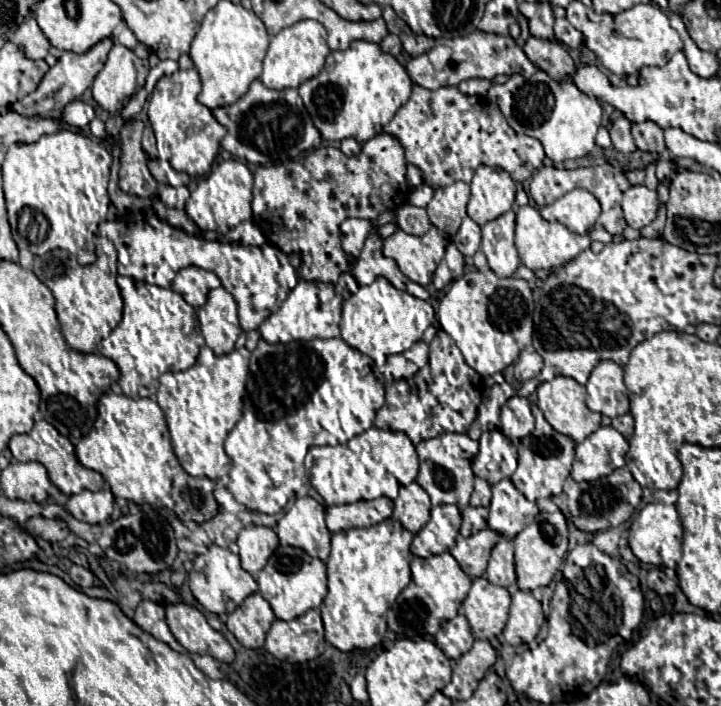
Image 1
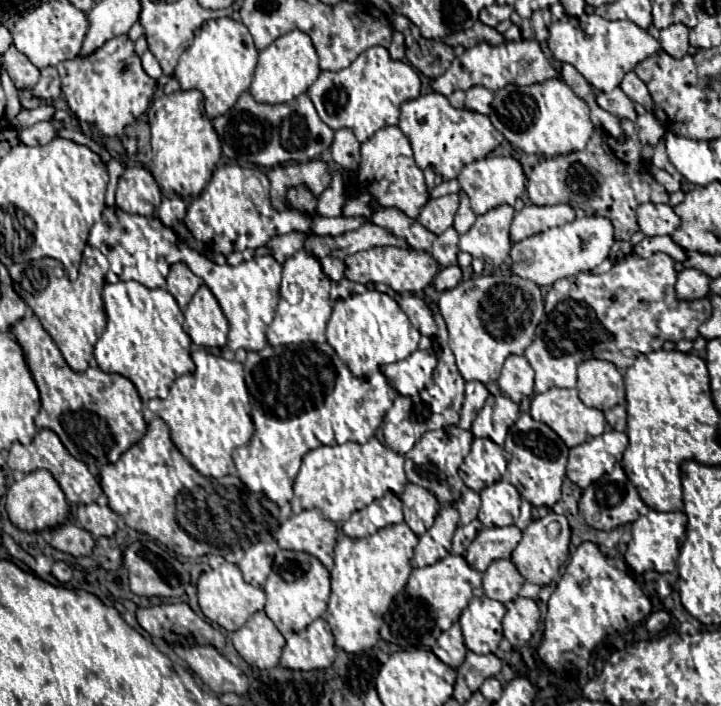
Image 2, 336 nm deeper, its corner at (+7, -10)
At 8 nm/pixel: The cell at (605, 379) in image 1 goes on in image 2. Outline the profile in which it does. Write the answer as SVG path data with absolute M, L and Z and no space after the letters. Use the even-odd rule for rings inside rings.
M585 360L577 370L579 398L585 406L607 410L625 404L625 386L621 372L607 360Z

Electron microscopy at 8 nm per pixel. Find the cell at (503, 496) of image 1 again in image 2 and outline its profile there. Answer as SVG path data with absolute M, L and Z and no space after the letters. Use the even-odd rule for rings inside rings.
M495 482L481 490L481 512L479 520L483 526L493 528L493 526L509 526L515 524L519 518L519 504L521 504L521 494L517 488L509 482Z

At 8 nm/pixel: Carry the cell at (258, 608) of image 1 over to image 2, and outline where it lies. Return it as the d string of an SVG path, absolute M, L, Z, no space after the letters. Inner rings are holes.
M257 612L241 630L233 634L233 646L247 664L257 668L275 668L285 646L283 634L267 618L265 612Z

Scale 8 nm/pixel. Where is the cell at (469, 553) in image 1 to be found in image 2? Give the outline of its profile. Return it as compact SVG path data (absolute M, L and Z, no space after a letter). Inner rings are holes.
M511 524L503 528L483 528L471 542L465 560L479 572L485 572L493 560L511 558L511 552L521 540L521 530Z

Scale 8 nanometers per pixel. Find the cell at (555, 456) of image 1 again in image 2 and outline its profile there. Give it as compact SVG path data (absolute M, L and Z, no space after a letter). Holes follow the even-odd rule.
M523 412L517 422L511 426L513 448L511 454L519 460L519 470L513 472L513 484L519 494L529 500L533 506L553 506L561 498L562 484L566 478L567 452L565 442L543 422L533 420L527 412Z

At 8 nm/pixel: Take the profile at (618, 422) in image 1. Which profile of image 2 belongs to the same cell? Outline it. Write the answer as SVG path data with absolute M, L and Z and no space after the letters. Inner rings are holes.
M613 406L605 412L605 418L607 422L611 424L611 428L615 430L625 430L625 424L627 424L627 412L625 412L625 406Z

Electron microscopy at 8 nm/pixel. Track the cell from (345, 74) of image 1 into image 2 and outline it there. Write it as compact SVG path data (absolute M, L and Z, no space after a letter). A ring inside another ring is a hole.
M373 46L357 56L357 60L337 72L321 72L317 82L307 90L315 104L317 114L333 130L349 128L359 142L371 138L383 126L395 126L399 122L399 106L417 98L421 92L421 80L417 70L401 60L393 60L383 46Z

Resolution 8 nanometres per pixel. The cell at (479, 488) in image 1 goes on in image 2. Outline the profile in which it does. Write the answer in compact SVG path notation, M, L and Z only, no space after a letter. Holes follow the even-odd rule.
M463 488L461 492L461 498L455 502L455 508L461 516L461 524L469 524L471 520L477 518L479 514L479 508L481 508L481 498L477 492L469 490L469 488Z

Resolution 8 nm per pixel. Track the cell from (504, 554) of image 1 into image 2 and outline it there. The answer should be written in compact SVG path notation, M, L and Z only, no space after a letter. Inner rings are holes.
M495 560L483 572L483 590L489 598L499 602L511 602L519 596L525 578L519 574L511 560Z

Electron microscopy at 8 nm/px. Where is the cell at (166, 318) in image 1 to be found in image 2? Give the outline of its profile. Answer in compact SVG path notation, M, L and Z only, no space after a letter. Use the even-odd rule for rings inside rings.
M139 282L105 284L103 304L107 328L95 344L95 360L103 372L129 378L139 390L143 402L151 398L165 398L169 394L169 386L179 374L195 370L189 356L191 338L181 326L183 314L167 290L147 290Z

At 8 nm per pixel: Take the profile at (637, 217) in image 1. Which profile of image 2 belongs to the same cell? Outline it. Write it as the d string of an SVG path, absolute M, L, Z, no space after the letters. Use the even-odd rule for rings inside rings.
M647 202L637 208L637 222L645 236L671 236L679 228L681 220L669 204Z

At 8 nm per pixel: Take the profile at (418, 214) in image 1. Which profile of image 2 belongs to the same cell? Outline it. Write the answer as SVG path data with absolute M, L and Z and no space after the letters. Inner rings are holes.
M381 208L377 212L373 212L373 218L371 218L377 226L383 226L387 228L389 232L405 238L411 248L415 250L425 250L429 252L431 250L431 244L433 240L437 238L433 232L429 232L427 228L423 228L417 220L405 216L401 210L397 208Z

